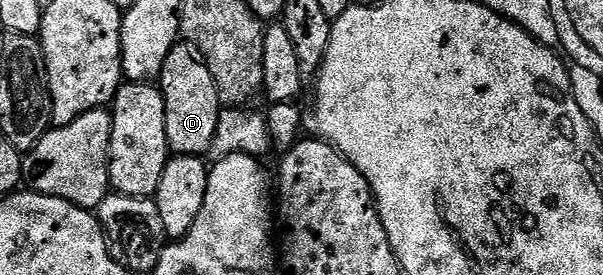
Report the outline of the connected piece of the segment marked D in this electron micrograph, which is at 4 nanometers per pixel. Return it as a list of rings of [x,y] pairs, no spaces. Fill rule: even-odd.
[[[179,41],[173,46],[171,53],[167,53],[159,86],[167,113],[170,152],[173,155],[208,156],[213,150],[215,129],[219,125],[223,104],[215,85],[215,77],[211,77],[211,69],[205,64],[205,56],[194,43]]]

